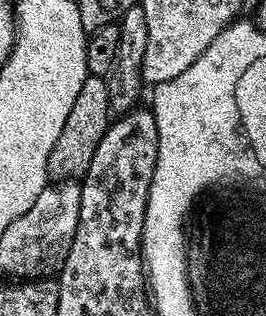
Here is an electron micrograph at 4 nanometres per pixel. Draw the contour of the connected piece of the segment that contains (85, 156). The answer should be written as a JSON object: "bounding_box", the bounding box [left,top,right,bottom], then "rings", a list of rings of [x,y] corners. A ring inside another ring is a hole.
{"bounding_box":[48,77,112,184],"rings":[[[88,77],[80,85],[80,93],[76,93],[72,113],[68,113],[68,121],[64,121],[60,141],[56,141],[52,149],[48,175],[55,184],[81,180],[91,170],[90,162],[95,162],[98,147],[106,138],[106,131],[112,122],[111,90],[111,84],[102,77]]]}

